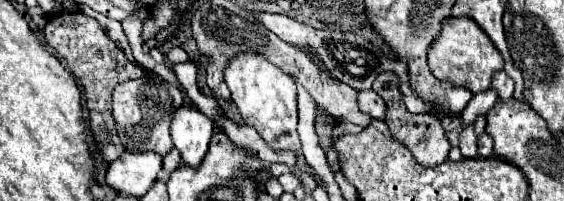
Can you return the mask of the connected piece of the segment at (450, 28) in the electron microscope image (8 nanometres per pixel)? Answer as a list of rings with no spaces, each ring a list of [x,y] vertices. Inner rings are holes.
[[[447,17],[441,23],[441,33],[435,37],[429,49],[429,67],[437,79],[447,79],[459,87],[467,87],[471,93],[481,93],[491,87],[491,77],[495,71],[503,69],[503,57],[493,47],[493,41],[473,23],[473,19],[461,17]]]

